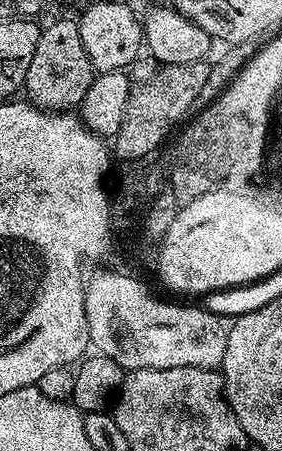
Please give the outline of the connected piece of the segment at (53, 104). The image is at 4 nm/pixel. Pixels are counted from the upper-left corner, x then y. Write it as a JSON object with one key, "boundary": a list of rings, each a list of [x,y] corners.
{"boundary":[[[76,20],[53,21],[42,28],[39,43],[31,67],[27,67],[27,79],[23,89],[28,100],[38,109],[46,111],[69,111],[80,106],[87,87],[91,87],[95,70],[87,51],[83,51],[83,39],[79,39]]]}

